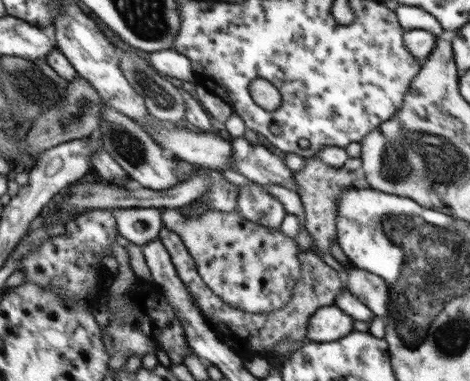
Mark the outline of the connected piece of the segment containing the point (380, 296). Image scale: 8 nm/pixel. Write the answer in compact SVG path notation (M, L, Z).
M355 265L345 267L347 274L346 288L373 312L376 317L386 318L389 313L389 287L388 282L382 276L372 272L361 270Z

